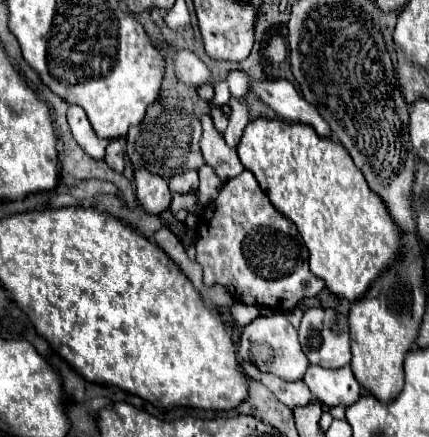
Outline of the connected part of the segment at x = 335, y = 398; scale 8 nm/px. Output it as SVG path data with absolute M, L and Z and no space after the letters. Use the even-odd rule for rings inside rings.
M310 366L302 380L310 388L312 396L326 406L352 406L362 396L362 388L350 366L338 370Z

